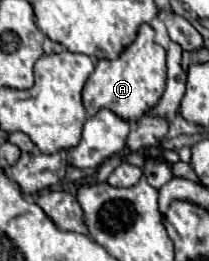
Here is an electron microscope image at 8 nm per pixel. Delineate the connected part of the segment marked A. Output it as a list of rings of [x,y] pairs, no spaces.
[[[143,23],[133,39],[117,59],[99,59],[95,71],[89,75],[83,87],[83,105],[89,115],[95,115],[99,109],[111,109],[123,119],[137,121],[139,117],[161,99],[161,91],[165,91],[167,79],[167,51],[155,43],[155,29],[149,23]]]

